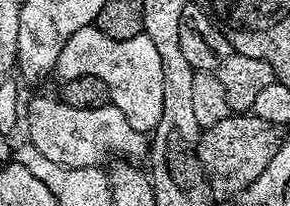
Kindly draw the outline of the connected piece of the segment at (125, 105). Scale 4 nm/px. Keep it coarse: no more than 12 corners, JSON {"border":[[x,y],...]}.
{"border":[[85,26],[64,44],[61,79],[92,75],[132,128],[160,122],[163,65],[143,32]]}

